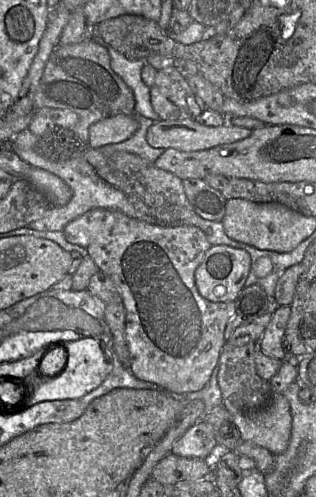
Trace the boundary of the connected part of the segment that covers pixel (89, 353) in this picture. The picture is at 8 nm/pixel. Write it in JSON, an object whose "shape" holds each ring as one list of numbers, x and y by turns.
{"shape":[[80,338,75,341,65,341,65,345,56,346,66,350,66,364,62,374,58,376,44,375,47,379,39,378,34,382,37,375,42,374,40,365,30,377,24,377,23,381,30,390,28,409,38,403,45,401,71,399,77,400,101,386,107,374,114,364,114,352,107,344,100,344,93,338]]}

